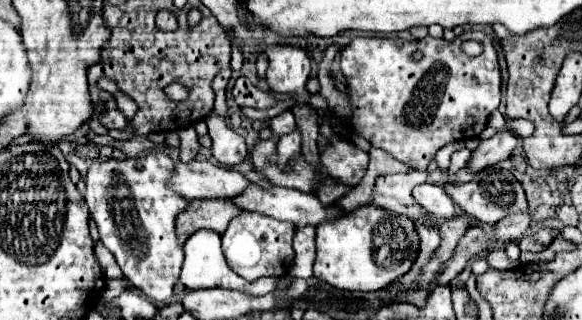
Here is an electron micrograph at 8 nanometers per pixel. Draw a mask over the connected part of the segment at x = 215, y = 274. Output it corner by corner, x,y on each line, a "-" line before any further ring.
199,231
195,235
191,235
191,239
185,241
185,261
181,267
181,283
187,289
213,289
213,287
221,287
221,289
235,289
235,291
243,291
247,295
267,295
275,289
277,279
273,277
265,277
265,279
257,279
257,281
245,281
243,277
239,277
235,271
231,271
231,267
225,261
225,255
221,251
221,235
215,231

